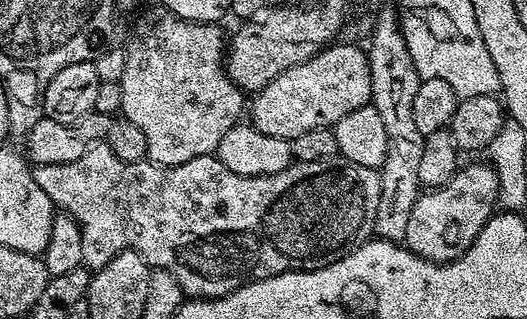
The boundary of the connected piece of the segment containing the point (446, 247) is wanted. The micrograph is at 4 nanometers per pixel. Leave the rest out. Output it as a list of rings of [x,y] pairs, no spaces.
[[[487,162],[461,166],[446,185],[425,190],[416,198],[403,246],[435,263],[454,261],[470,249],[478,233],[488,224],[497,210],[499,197],[498,173]]]

